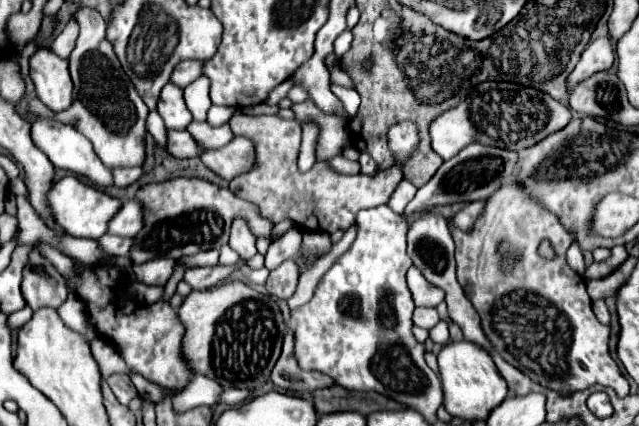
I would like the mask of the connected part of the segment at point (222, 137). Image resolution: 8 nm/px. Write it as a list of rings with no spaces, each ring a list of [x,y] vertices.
[[[190,122],[186,130],[202,148],[222,148],[234,138],[234,132],[230,130],[228,122],[216,128],[210,126],[208,122]]]

